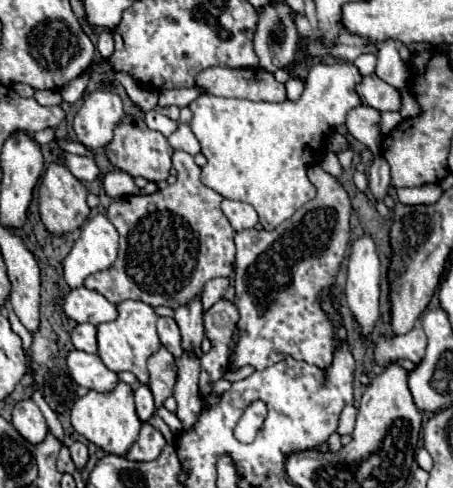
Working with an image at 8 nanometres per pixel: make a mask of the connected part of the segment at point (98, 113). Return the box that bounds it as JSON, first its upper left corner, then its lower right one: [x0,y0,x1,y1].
[72,89,124,149]

